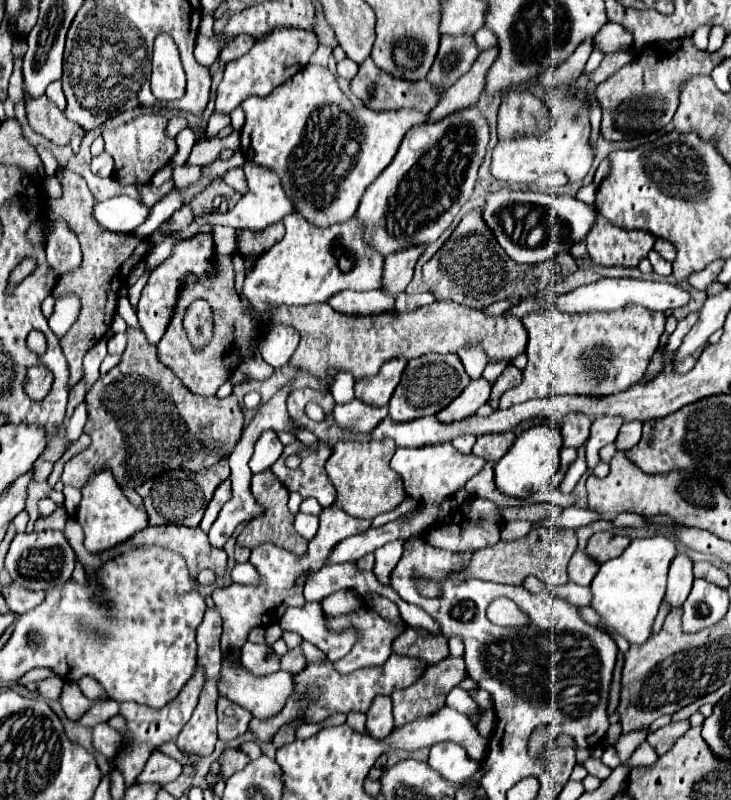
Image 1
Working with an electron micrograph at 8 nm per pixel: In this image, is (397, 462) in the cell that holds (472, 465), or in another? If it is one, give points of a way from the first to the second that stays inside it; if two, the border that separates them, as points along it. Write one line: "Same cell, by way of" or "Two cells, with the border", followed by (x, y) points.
Same cell, by way of (431, 460), (417, 462)

